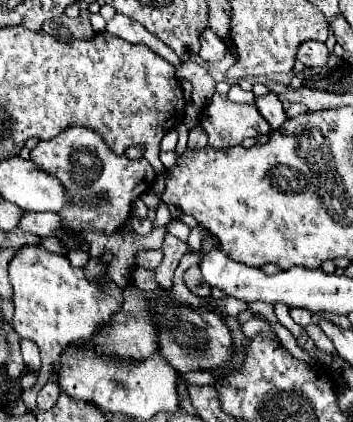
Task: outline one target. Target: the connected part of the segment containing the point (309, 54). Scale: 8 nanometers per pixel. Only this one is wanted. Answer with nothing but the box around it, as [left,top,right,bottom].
[297,41,329,67]

